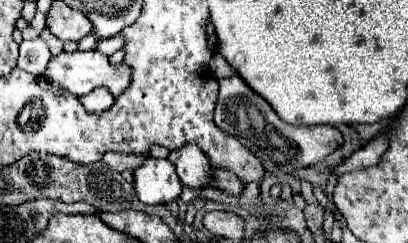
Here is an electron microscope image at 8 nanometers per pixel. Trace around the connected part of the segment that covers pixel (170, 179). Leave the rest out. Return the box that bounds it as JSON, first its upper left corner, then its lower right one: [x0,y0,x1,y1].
[135,159,181,205]

